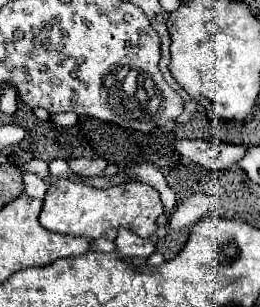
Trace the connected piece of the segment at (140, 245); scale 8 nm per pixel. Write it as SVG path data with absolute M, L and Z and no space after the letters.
M125 228L119 230L115 246L121 258L147 258L155 252L155 244L149 238L141 238L135 232Z

